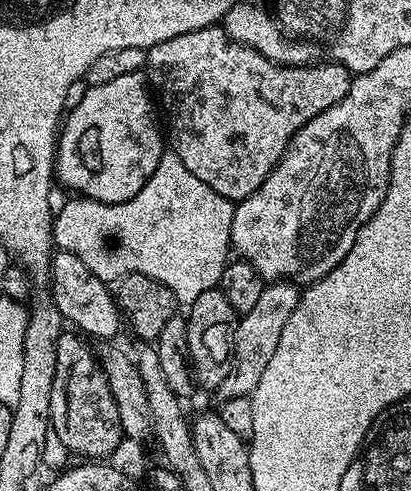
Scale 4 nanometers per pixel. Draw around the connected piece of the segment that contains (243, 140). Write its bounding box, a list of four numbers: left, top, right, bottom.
[146,26,353,202]

